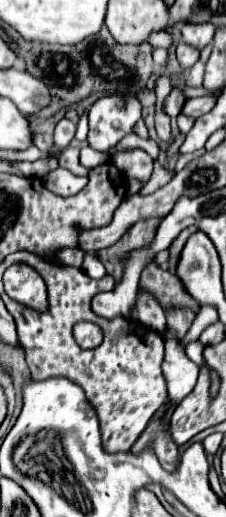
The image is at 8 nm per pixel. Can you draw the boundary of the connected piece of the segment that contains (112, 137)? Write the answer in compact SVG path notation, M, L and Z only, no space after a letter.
M105 95L89 109L89 147L109 151L141 119L141 103L131 95Z

